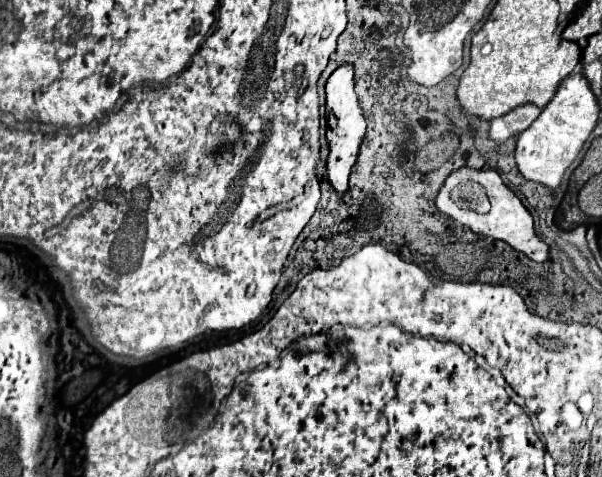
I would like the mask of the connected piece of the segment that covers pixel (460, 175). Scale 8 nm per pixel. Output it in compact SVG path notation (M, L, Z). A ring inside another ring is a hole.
M467 166L459 168L459 170L453 170L453 172L445 178L441 190L437 192L435 206L437 206L437 210L439 210L441 214L447 214L449 218L461 222L463 226L471 228L475 234L483 234L483 236L489 236L489 238L495 238L495 240L503 240L503 242L507 242L513 250L523 252L525 256L529 256L529 258L535 260L535 262L545 262L545 260L547 260L547 244L545 244L541 238L537 238L535 228L533 228L533 218L531 218L531 214L529 214L527 208L521 204L521 200L503 184L503 180L501 180L501 176L499 176L497 170L475 170L475 168L467 168ZM465 180L475 180L475 182L479 182L479 184L487 190L487 196L489 196L489 202L491 202L491 210L489 210L487 214L477 214L477 212L471 212L471 210L461 210L461 208L457 208L457 206L451 202L449 192L451 192L459 182L465 182Z

